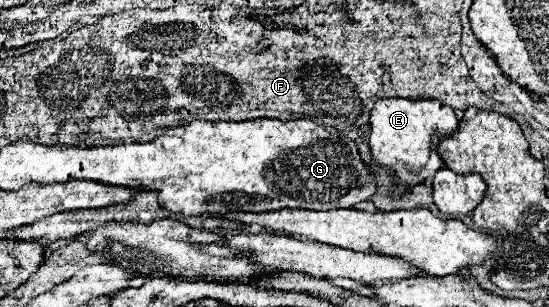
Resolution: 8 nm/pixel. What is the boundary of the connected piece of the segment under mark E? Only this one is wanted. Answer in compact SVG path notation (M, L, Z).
M385 98L375 104L369 124L371 124L371 136L369 136L371 162L393 170L395 188L391 192L391 198L397 200L409 188L417 186L419 182L425 182L443 166L443 160L437 154L437 144L443 136L453 136L457 132L459 120L447 104L437 100L411 102L403 98L391 98L391 100Z

